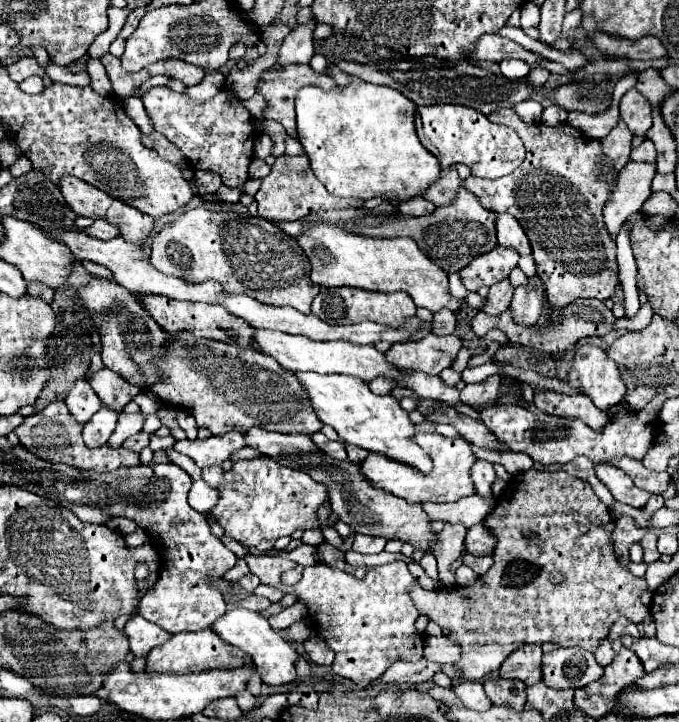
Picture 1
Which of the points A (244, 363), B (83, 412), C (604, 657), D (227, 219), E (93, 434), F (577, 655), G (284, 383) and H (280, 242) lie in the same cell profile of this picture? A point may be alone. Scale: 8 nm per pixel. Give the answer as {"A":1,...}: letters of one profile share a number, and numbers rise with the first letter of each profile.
{"A":1,"B":2,"C":3,"D":4,"E":5,"F":6,"G":1,"H":4}

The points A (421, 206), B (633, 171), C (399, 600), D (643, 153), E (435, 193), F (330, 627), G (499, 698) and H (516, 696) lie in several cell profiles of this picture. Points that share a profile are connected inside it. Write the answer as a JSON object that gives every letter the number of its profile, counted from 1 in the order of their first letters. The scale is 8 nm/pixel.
{"A":1,"B":2,"C":3,"D":4,"E":5,"F":3,"G":6,"H":6}

